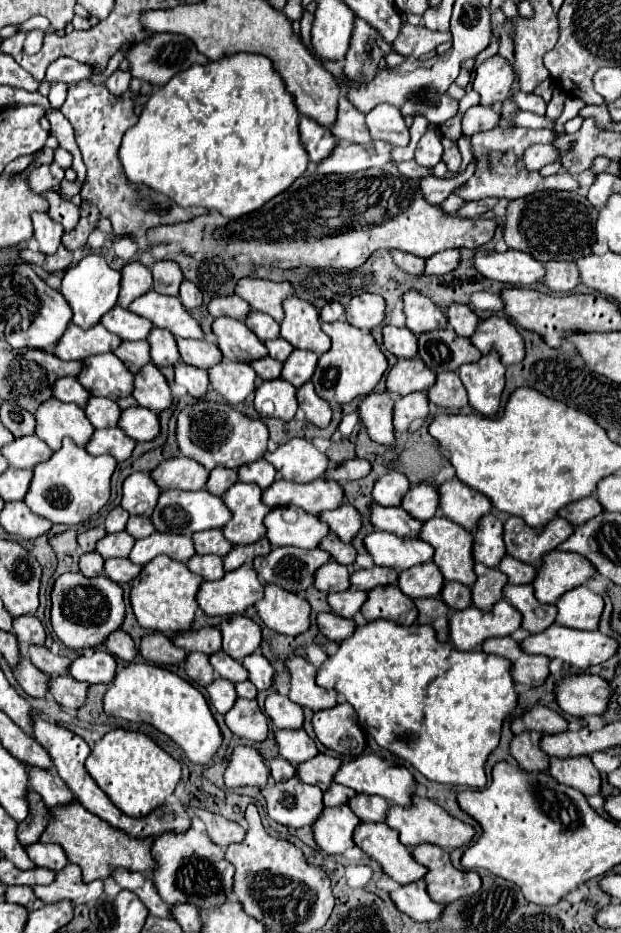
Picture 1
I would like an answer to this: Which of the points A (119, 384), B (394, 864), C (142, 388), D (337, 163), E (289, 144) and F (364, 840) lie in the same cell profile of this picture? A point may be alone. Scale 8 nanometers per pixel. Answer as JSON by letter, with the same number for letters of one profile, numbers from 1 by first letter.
{"A":1,"B":2,"C":3,"D":4,"E":5,"F":2}

